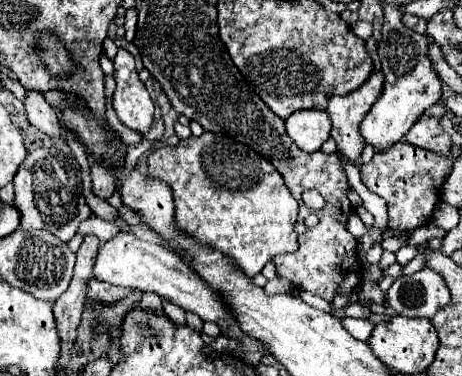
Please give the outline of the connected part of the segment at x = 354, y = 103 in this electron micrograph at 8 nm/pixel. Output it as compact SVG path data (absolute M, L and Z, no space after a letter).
M373 71L357 91L341 97L335 95L329 101L327 113L333 123L331 137L337 143L337 151L353 163L361 157L361 151L363 151L359 123L367 115L367 111L373 107L373 103L379 99L383 91L383 81L385 81L383 73Z

